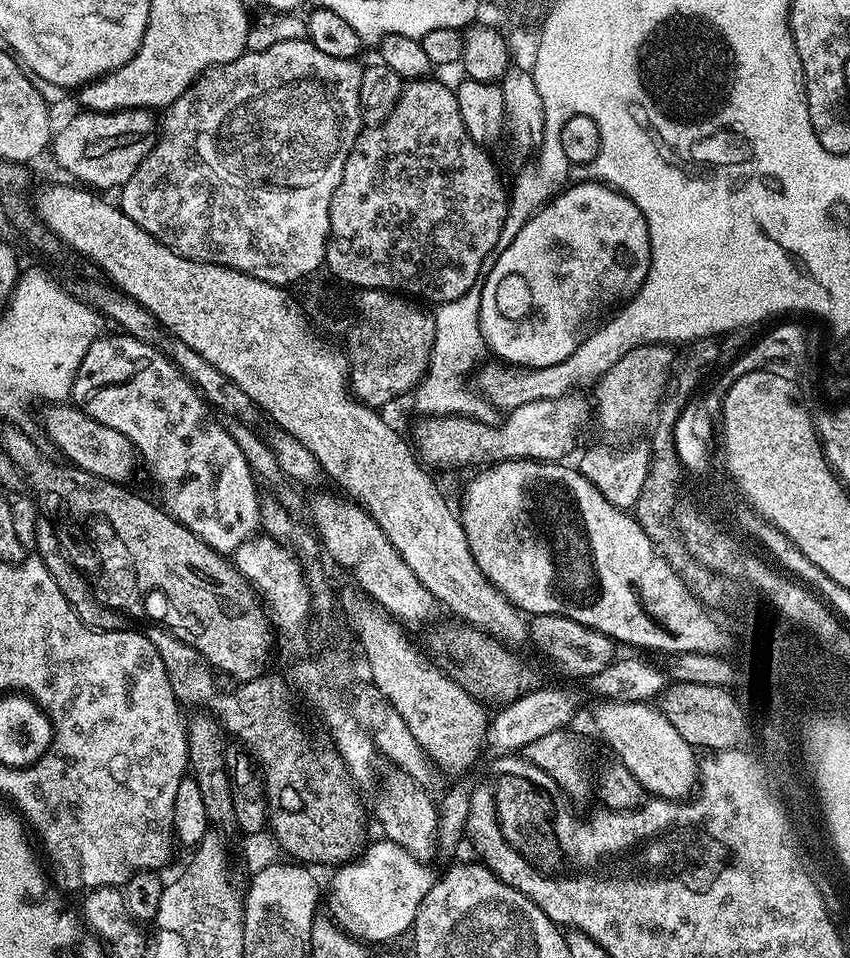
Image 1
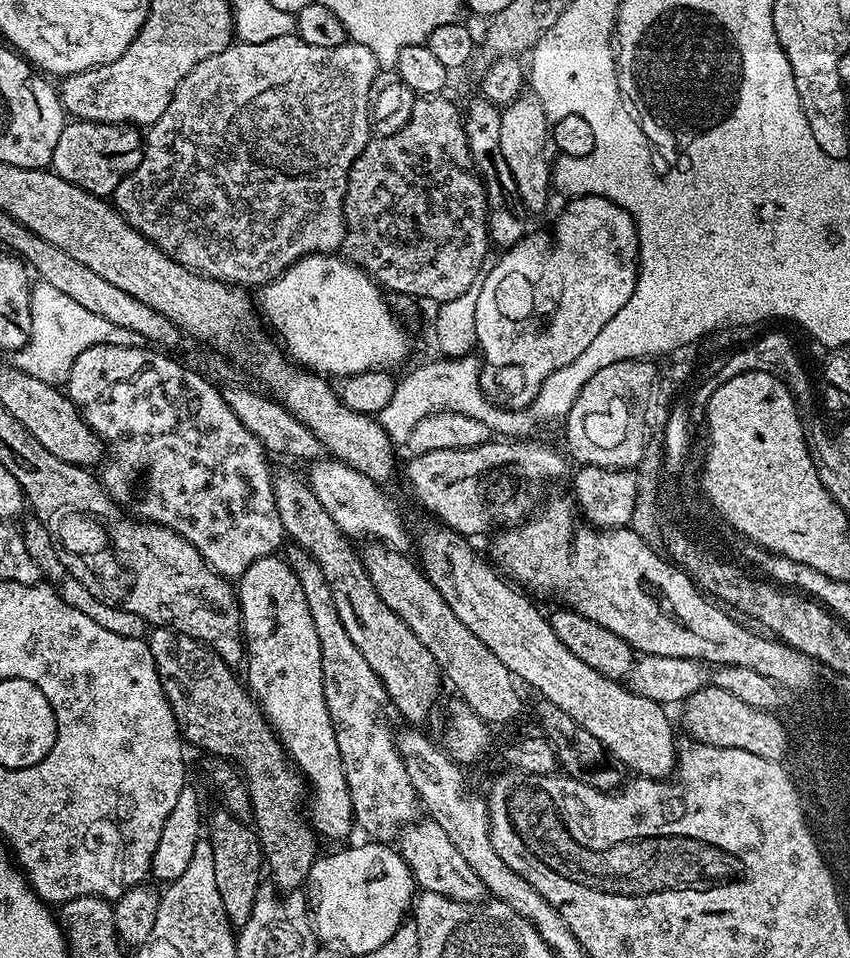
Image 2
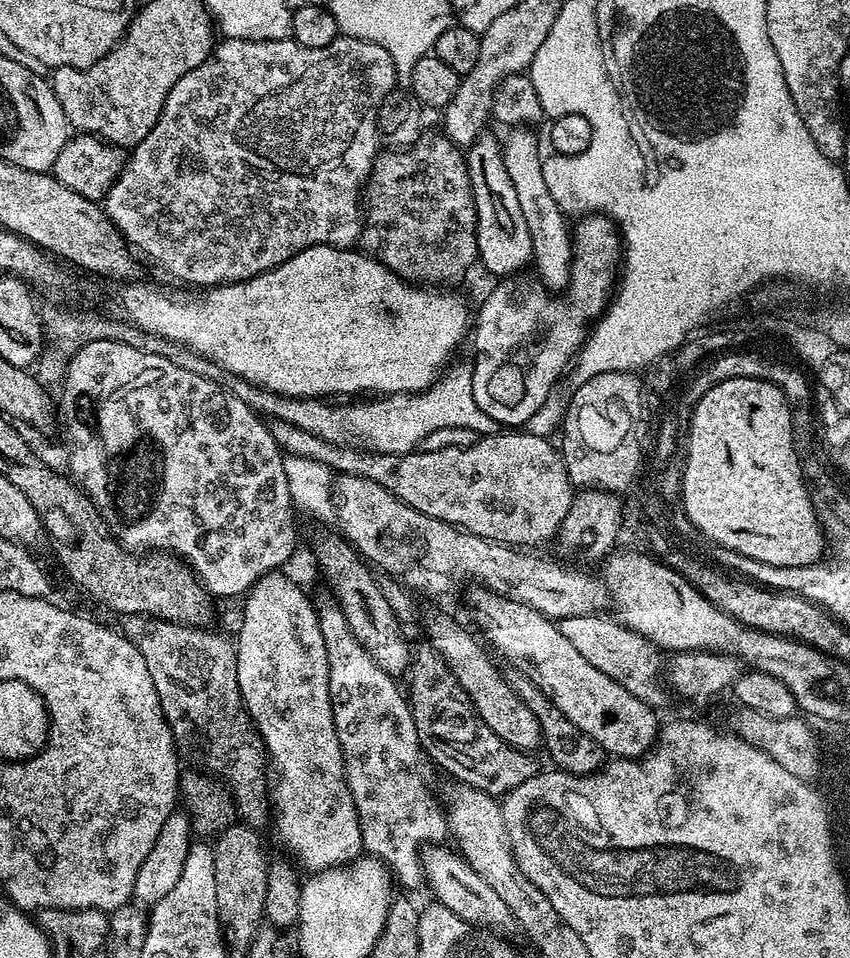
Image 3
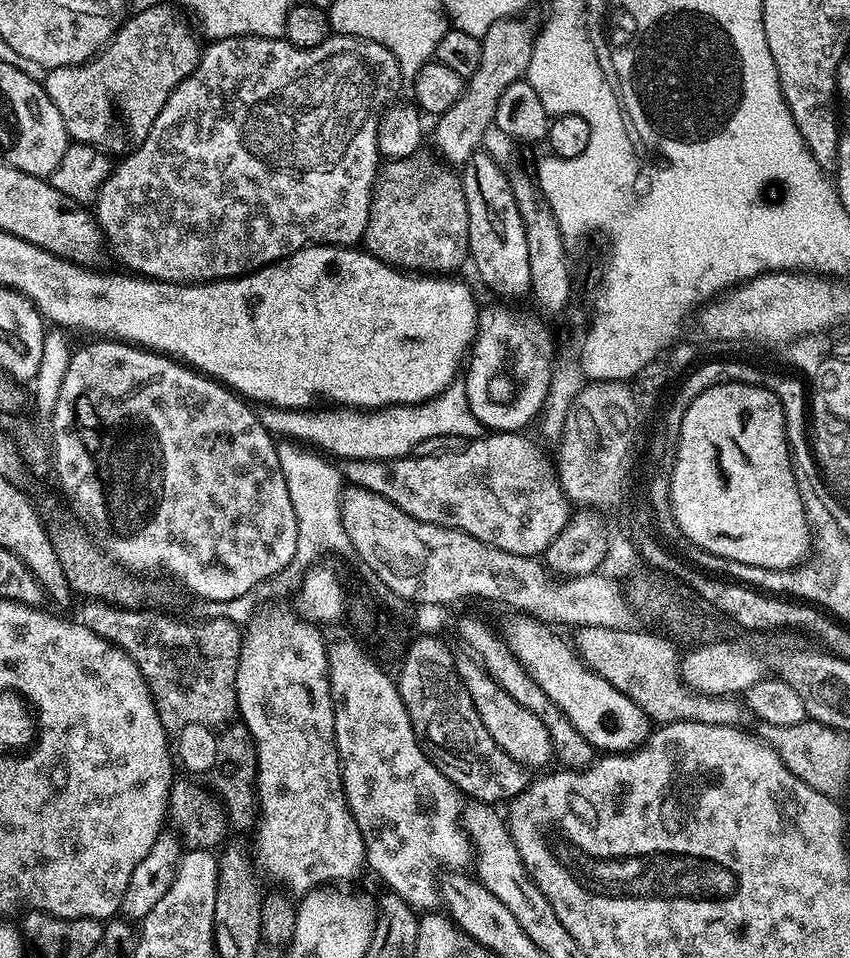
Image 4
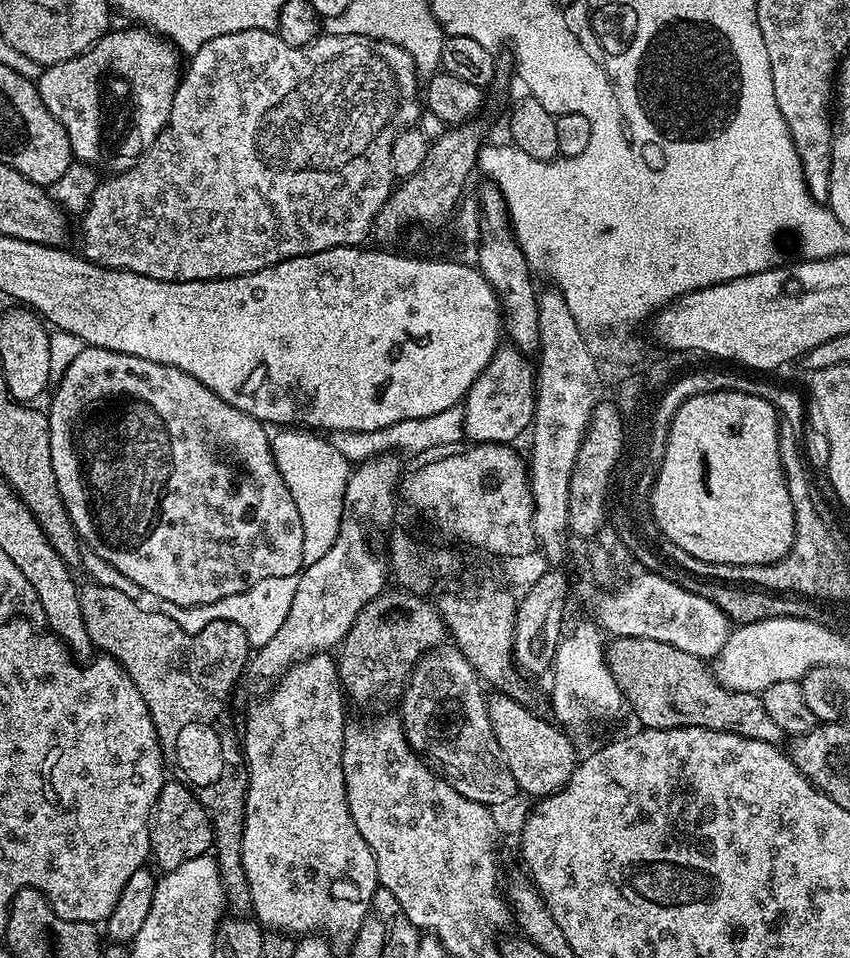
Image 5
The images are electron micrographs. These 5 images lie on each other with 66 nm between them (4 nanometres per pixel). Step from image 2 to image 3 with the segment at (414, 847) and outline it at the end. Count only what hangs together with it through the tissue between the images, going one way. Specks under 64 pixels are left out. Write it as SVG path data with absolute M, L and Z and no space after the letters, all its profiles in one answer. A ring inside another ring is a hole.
M428 846L420 853L420 865L424 867L424 879L427 887L432 887L435 903L446 906L446 910L454 910L458 918L462 918L477 930L487 930L492 934L499 934L501 937L511 937L511 932L517 931L514 914L510 914L510 906L498 898L498 893L487 884L467 864L464 857L448 846Z

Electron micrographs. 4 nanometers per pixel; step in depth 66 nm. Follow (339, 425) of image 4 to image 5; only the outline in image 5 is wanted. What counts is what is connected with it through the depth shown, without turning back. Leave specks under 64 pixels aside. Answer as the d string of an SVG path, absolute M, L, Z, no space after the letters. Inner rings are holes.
M448 407L426 418L404 419L394 422L382 429L369 432L333 432L331 442L341 454L353 465L362 464L365 460L373 460L376 456L385 454L405 454L404 452L428 452L432 447L448 450L451 444L465 439L464 411L461 407ZM436 432L440 436L436 436Z

